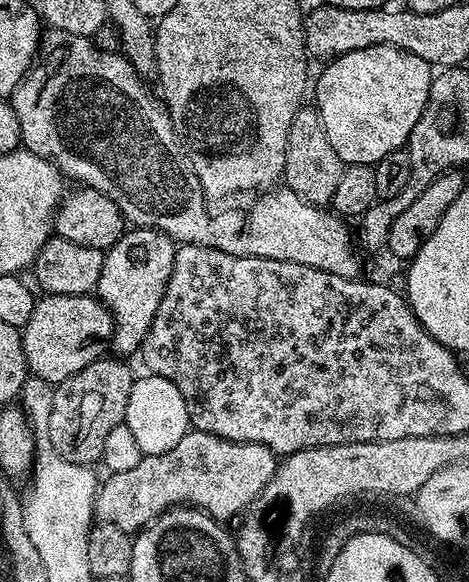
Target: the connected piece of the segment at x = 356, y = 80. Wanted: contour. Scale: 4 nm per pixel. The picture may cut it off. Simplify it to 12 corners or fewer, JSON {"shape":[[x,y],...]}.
{"shape":[[401,47],[337,55],[314,83],[346,165],[401,150],[433,64]]}

